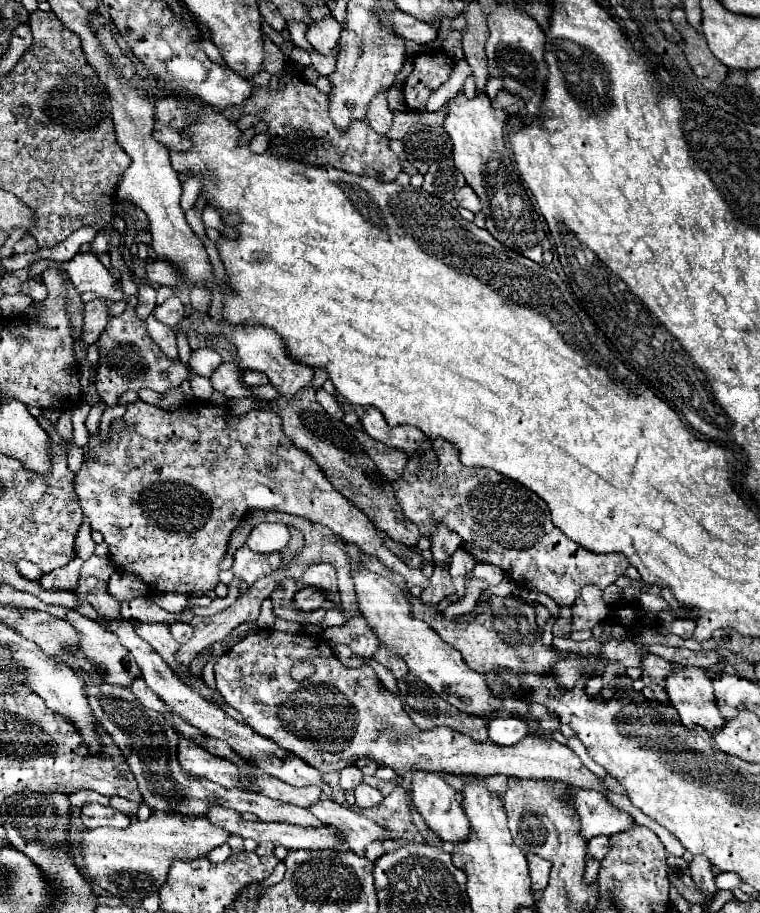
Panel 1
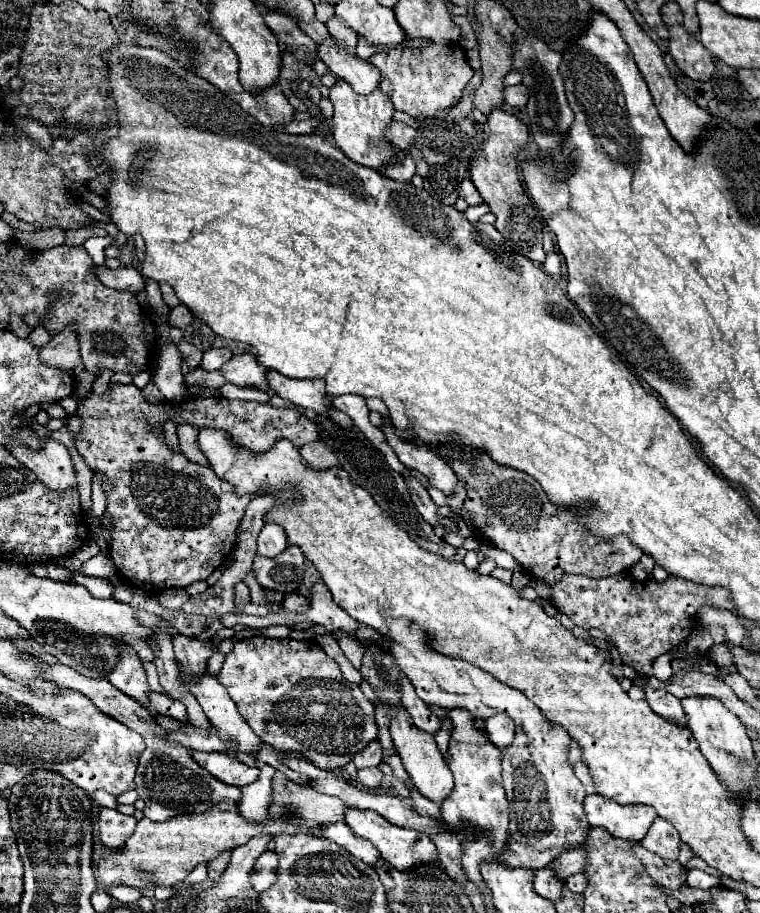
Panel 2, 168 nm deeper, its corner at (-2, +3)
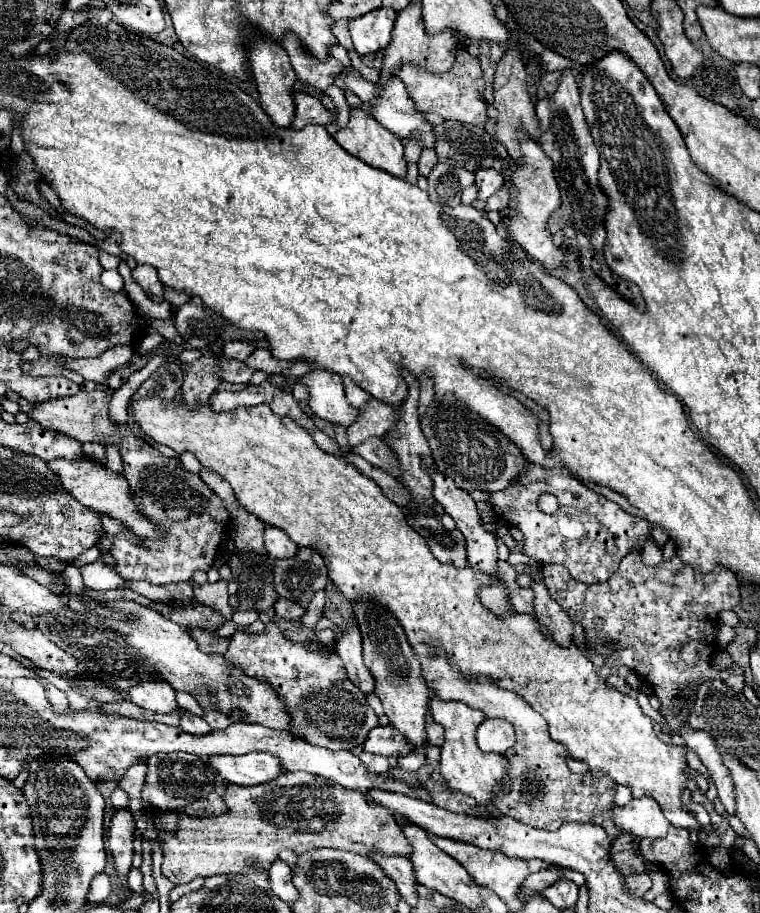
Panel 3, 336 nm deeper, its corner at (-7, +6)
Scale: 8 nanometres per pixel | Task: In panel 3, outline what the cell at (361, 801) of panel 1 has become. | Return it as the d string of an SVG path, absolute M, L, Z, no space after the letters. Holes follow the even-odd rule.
M363 752L359 758L367 766L367 770L373 774L387 774L389 770L389 760L385 756L369 756L367 752Z

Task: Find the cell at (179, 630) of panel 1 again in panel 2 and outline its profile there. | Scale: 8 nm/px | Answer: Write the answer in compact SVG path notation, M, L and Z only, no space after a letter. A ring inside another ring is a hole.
M176 635L172 639L176 663L180 667L178 679L182 685L188 681L196 681L200 673L206 671L206 659L212 655L212 643L210 641L198 641L194 637Z

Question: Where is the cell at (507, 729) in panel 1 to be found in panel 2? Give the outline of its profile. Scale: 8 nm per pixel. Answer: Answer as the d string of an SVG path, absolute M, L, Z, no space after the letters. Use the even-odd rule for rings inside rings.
M494 715L484 721L484 727L490 743L498 749L508 747L514 739L514 723L508 719L508 715Z

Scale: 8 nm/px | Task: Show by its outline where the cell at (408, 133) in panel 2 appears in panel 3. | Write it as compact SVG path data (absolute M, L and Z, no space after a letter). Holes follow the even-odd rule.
M409 138L405 140L405 160L407 162L417 162L419 154L421 154L421 142L417 138Z

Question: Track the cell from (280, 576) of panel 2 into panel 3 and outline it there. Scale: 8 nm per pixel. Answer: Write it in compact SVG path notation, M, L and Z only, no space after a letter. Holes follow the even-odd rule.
M299 548L297 554L287 560L273 560L273 576L277 594L303 608L329 580L321 554L311 548Z

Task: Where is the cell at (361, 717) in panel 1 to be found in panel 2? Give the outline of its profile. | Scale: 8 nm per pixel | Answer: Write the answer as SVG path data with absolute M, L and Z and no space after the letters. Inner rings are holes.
M260 637L264 641L260 641L260 645L254 643L254 639L240 639L234 643L234 649L226 655L224 659L224 665L222 665L222 671L220 671L220 683L226 687L228 695L232 697L232 701L236 703L242 719L252 727L252 731L268 745L272 745L274 749L278 751L300 751L304 753L306 757L312 759L312 763L320 769L336 769L336 767L344 767L348 761L352 761L352 757L362 751L368 743L372 743L376 737L378 737L378 731L376 731L376 721L374 721L374 705L364 697L364 693L360 691L360 687L356 683L348 683L344 677L342 677L342 671L338 667L336 661L332 661L320 647L316 645L310 645L306 641L296 641L296 639L284 639L284 641L274 641L274 639L268 639L268 637Z

